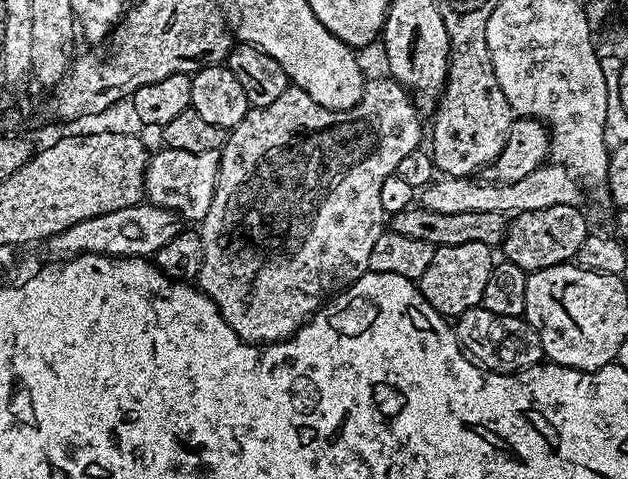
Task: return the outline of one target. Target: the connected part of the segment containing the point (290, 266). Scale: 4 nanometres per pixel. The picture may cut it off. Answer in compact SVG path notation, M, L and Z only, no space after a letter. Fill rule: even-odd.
M382 76L383 78L375 78L366 83L363 88L363 98L353 108L348 110L334 110L333 108L321 108L321 104L317 104L317 100L313 100L313 96L309 96L309 92L305 92L301 88L297 88L294 84L288 85L285 92L281 92L281 97L278 100L273 100L273 104L265 104L264 106L257 106L248 109L247 115L241 120L241 124L237 124L234 130L230 131L227 135L227 142L223 145L222 151L219 156L219 175L217 176L217 184L215 185L215 191L213 192L213 200L209 204L209 212L205 212L203 221L201 223L201 233L203 235L203 259L201 260L201 268L197 275L197 285L203 293L207 294L215 305L217 313L222 316L229 324L229 328L233 328L233 332L237 332L237 336L242 338L244 342L254 342L256 344L266 344L269 342L282 342L285 338L290 338L291 335L297 333L303 323L324 305L325 298L322 298L323 293L327 293L327 296L334 296L347 289L348 286L352 286L354 282L359 279L362 274L366 274L369 271L369 255L373 253L373 244L377 244L377 240L385 232L385 215L381 208L381 184L385 184L385 180L389 175L395 173L397 164L401 164L401 160L404 156L409 156L409 152L420 149L422 140L425 138L425 126L423 130L423 122L419 119L419 110L416 99L412 97L406 88L402 84L396 82L394 78L390 76Z

